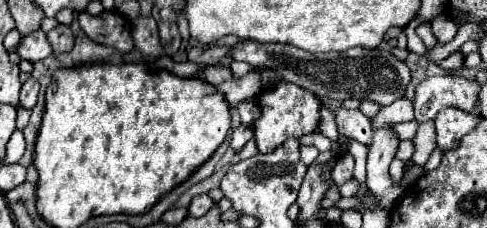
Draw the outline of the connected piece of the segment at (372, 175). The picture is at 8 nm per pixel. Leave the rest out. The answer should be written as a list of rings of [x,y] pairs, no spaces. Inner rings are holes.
[[[393,125],[373,129],[367,155],[367,187],[379,199],[379,207],[383,209],[393,209],[405,191],[403,187],[393,185],[389,175],[389,163],[395,157],[397,145],[399,137],[393,131]]]

